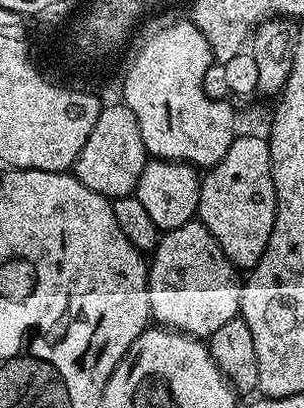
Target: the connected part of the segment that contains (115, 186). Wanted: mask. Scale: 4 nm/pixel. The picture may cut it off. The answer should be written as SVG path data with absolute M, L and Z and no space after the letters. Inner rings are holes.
M125 102L117 103L107 103L103 107L72 169L73 175L84 182L88 190L96 190L96 194L107 198L131 195L138 187L140 174L148 159L146 147L140 138L140 122L136 122L136 114L132 114Z

